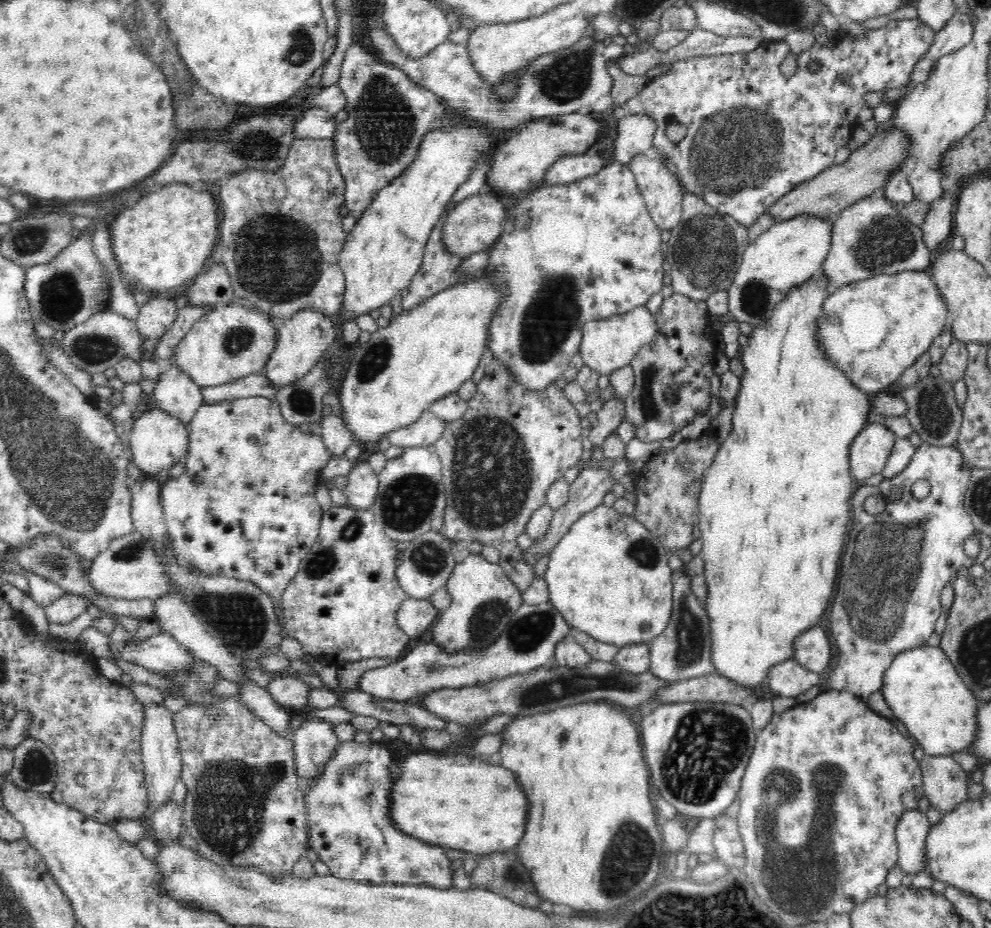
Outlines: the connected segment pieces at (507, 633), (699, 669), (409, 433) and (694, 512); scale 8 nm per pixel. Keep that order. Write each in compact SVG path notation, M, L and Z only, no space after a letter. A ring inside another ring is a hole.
M550 600L539 605L522 603L510 618L496 642L487 649L475 652L448 654L441 652L436 644L417 645L404 654L401 660L380 668L364 671L358 680L358 690L398 702L414 702L427 692L441 688L459 689L486 684L488 680L501 679L527 673L548 665L555 656L555 646L571 632L572 627L558 612Z
M674 571L672 616L662 634L655 636L649 643L649 672L665 684L685 681L712 672L710 661L709 621L706 620L704 602L694 596L690 588L692 574Z
M426 410L410 426L395 430L386 436L390 444L402 449L430 447L441 437L444 425L445 421L438 418L432 411Z
M706 434L692 442L668 449L666 456L654 456L646 464L646 476L644 470L635 473L637 503L634 518L656 535L670 554L675 554L681 548L688 548L694 540L700 538L700 529L697 528L700 482L717 452L718 442L714 442L714 438Z

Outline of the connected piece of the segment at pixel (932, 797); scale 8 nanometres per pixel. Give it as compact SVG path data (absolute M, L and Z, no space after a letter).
M950 755L933 756L931 763L928 758L925 756L920 763L924 794L930 806L944 814L969 798L967 771Z

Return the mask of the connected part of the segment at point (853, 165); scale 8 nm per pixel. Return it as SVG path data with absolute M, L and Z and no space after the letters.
M891 124L880 129L875 135L855 151L841 164L828 167L810 181L796 186L790 193L784 194L778 202L768 208L768 213L775 222L792 218L793 215L819 215L825 219L836 219L840 212L862 198L883 192L891 174L904 169L906 158L910 156L911 141L907 131Z

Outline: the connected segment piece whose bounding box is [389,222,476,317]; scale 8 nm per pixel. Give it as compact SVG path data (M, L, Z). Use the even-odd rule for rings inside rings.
M438 222L431 230L428 243L424 250L424 257L422 257L420 270L416 272L416 275L412 278L410 285L405 288L404 292L401 292L399 296L395 297L389 303L389 306L392 307L394 317L399 317L400 314L415 309L416 306L421 305L428 298L442 293L443 290L455 288L457 285L470 284L470 282L475 281L476 274L468 274L468 276L461 274L463 260L459 255L454 255L447 250L443 242L443 226Z

